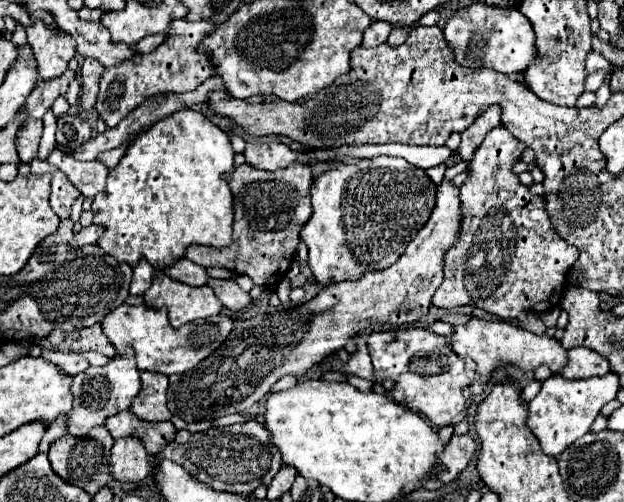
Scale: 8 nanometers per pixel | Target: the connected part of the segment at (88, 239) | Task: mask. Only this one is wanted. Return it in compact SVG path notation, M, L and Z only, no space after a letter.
M99 226L83 228L77 236L73 236L71 248L79 248L79 246L85 246L85 244L95 244L97 238L99 238L99 234L101 234L101 228L99 228Z

